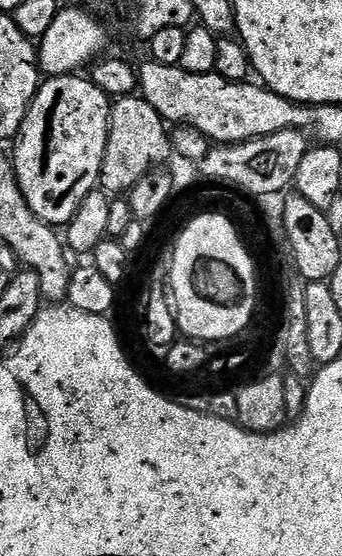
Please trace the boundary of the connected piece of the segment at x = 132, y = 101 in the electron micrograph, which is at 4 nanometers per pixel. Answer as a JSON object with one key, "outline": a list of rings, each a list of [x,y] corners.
{"outline":[[[140,94],[124,95],[110,109],[109,136],[100,178],[100,190],[117,197],[153,174],[174,154],[171,131],[164,119]]]}

